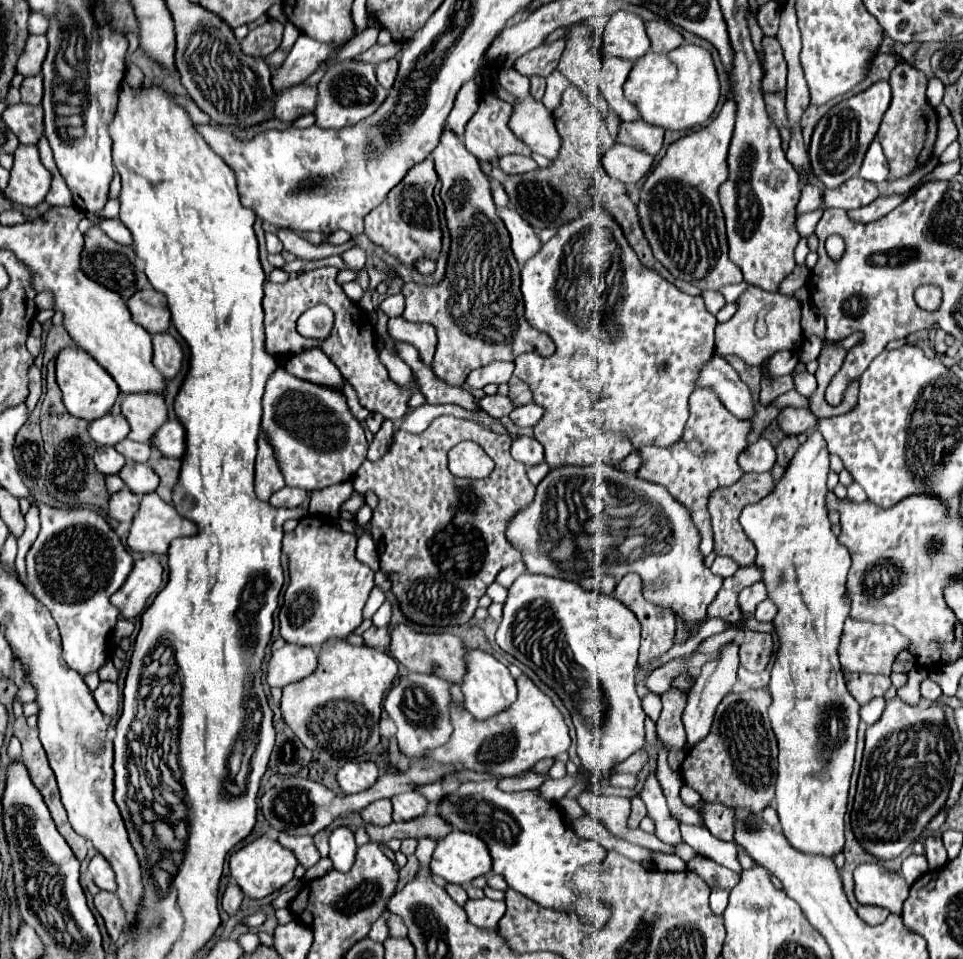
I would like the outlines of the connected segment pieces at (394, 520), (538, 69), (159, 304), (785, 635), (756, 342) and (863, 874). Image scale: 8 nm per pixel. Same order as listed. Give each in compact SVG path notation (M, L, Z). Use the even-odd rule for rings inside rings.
M438 416L422 434L394 432L394 440L386 456L378 462L364 462L358 468L354 476L354 490L362 494L374 490L380 498L370 522L372 538L378 546L380 570L390 576L392 594L410 622L432 628L468 624L478 608L478 600L486 594L486 588L496 580L498 572L522 560L522 554L508 544L504 530L512 516L534 500L536 486L528 480L526 466L510 456L510 446L512 438L508 434L496 434L472 420ZM464 440L480 444L496 462L494 472L486 480L466 480L450 474L448 450Z
M560 38L552 44L538 46L538 48L526 52L524 56L520 56L516 60L514 68L526 76L544 76L546 78L556 70L558 60L564 52L564 46L566 46L566 38Z
M148 288L136 292L128 300L128 308L136 324L146 328L150 334L166 332L170 326L170 310L166 304L166 296Z
M818 430L810 432L808 440L798 448L786 474L778 482L776 490L754 506L746 506L740 514L740 526L754 542L758 554L756 564L762 570L768 596L778 606L774 618L778 634L778 652L772 666L770 680L770 722L778 738L778 780L776 780L776 810L780 816L782 832L786 840L804 854L820 854L834 858L844 850L844 812L850 786L850 774L854 764L856 728L860 722L860 704L850 696L844 674L838 662L838 644L844 620L850 612L850 600L846 600L846 574L850 568L848 550L838 544L838 538L830 530L826 510L826 478L830 472L830 452L826 440Z
M748 286L736 300L736 314L716 326L716 354L740 356L746 364L758 366L778 350L796 350L802 344L800 304L784 294L766 292L758 286Z
M860 864L854 870L854 894L862 906L880 906L890 914L902 914L910 886L906 880L880 864Z

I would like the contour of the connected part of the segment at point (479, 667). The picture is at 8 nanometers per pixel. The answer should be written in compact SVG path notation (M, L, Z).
M470 650L466 656L468 672L462 682L462 692L466 698L466 710L476 718L476 720L488 720L490 716L496 716L498 712L504 712L510 708L510 704L518 696L516 680L510 676L508 666L498 662L494 656L482 652L482 650Z

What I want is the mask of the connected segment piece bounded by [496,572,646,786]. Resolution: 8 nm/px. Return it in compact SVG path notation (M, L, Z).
M526 572L516 578L508 590L504 618L496 632L496 642L504 652L512 654L522 664L528 664L568 708L576 726L578 756L582 768L588 772L588 782L592 786L608 782L616 764L624 762L630 754L644 748L646 714L640 708L640 698L634 690L640 639L640 623L622 602L598 592L586 592L576 582Z

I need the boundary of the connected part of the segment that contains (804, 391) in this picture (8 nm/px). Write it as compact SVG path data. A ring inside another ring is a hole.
M794 370L792 376L794 376L794 388L802 396L810 396L816 390L816 378L810 372L806 372L806 370Z

